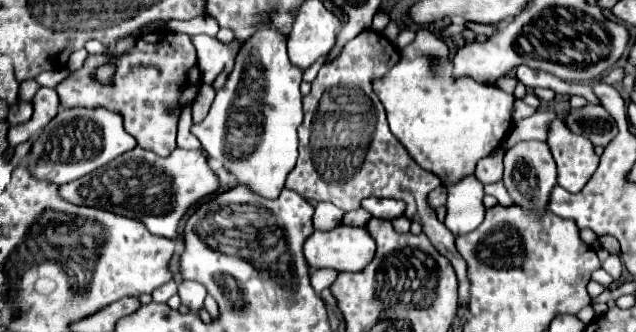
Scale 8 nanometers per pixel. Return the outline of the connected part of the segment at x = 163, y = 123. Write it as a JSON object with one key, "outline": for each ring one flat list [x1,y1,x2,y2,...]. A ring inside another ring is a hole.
{"outline":[[167,32,161,40,137,46,133,44,125,54,113,56,113,52,91,54,85,64,71,72,61,84,57,84,57,94,61,108,95,108,103,106,107,110,115,110,125,120,125,130,137,140,139,146,151,150,159,156,171,154,177,148,177,122,183,108,191,106,199,88,201,88,201,72,197,68,197,52,189,34],[113,64,115,74,111,84,101,84,95,80,95,70,99,66]]}

